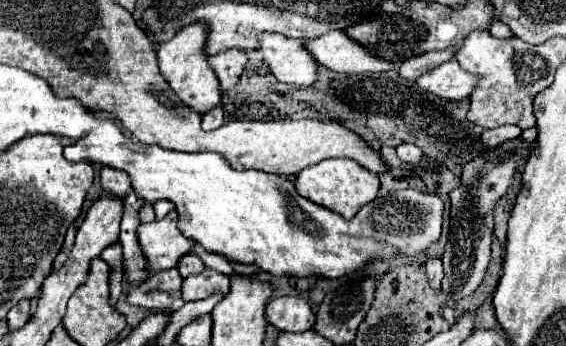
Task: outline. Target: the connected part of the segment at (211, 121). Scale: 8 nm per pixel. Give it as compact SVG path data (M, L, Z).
M212 108L208 114L202 116L202 128L204 130L216 130L224 124L224 114L222 114L222 108Z

